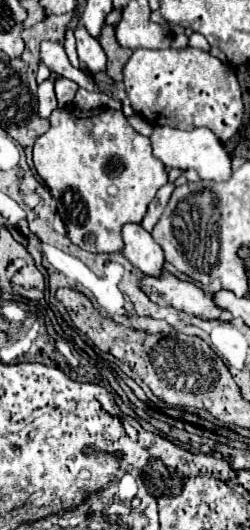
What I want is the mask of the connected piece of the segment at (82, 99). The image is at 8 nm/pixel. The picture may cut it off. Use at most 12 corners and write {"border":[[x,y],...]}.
{"border":[[81,87],[73,104],[80,110],[104,106],[122,109],[120,101]]}

